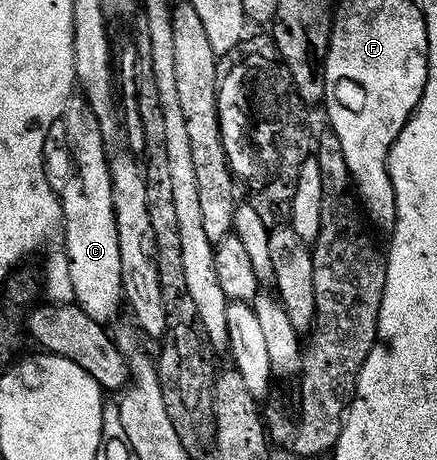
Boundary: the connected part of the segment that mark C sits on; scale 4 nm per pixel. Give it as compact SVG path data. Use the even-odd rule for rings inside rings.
M77 96L70 101L63 115L65 138L77 165L77 179L60 191L61 216L63 219L63 253L69 257L71 288L78 306L91 319L102 324L123 310L121 289L121 261L119 260L119 238L117 221L113 208L113 177L109 172L109 158L105 150L99 120L91 112L84 97Z

